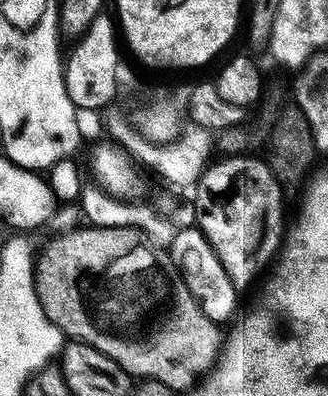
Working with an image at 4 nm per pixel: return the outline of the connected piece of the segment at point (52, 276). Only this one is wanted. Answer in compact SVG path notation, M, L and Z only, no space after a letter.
M113 226L105 228L86 227L75 229L72 233L63 233L55 237L38 254L35 265L35 290L41 307L52 323L62 331L64 338L72 341L83 341L89 347L101 351L103 339L93 333L83 311L79 307L79 297L75 291L75 275L83 267L99 267L99 261L109 261L121 251L129 251L137 241L140 230L130 226Z

